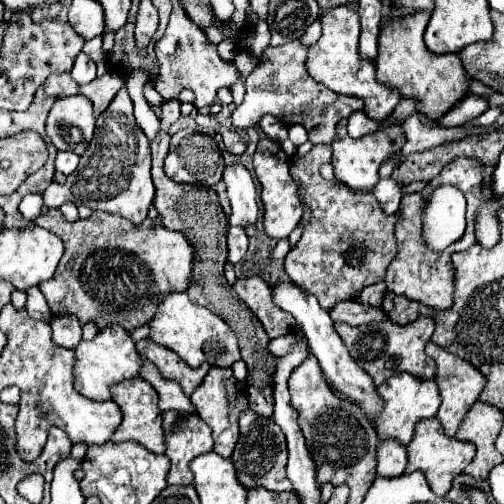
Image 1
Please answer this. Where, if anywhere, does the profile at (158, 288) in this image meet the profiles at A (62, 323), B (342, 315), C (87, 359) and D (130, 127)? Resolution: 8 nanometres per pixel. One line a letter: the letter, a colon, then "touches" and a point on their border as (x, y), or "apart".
A: touches (70, 315)
B: apart
C: touches (119, 325)
D: touches (120, 215)

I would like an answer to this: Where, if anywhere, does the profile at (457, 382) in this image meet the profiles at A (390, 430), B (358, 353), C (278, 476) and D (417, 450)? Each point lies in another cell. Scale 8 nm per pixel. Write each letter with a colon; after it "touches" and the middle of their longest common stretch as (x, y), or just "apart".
A: touches (439, 395)
B: touches (431, 358)
C: apart
D: touches (443, 428)

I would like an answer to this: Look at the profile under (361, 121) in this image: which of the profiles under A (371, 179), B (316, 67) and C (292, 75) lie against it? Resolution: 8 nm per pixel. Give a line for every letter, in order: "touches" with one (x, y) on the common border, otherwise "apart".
A: touches (360, 137)
B: touches (372, 117)
C: touches (354, 111)

